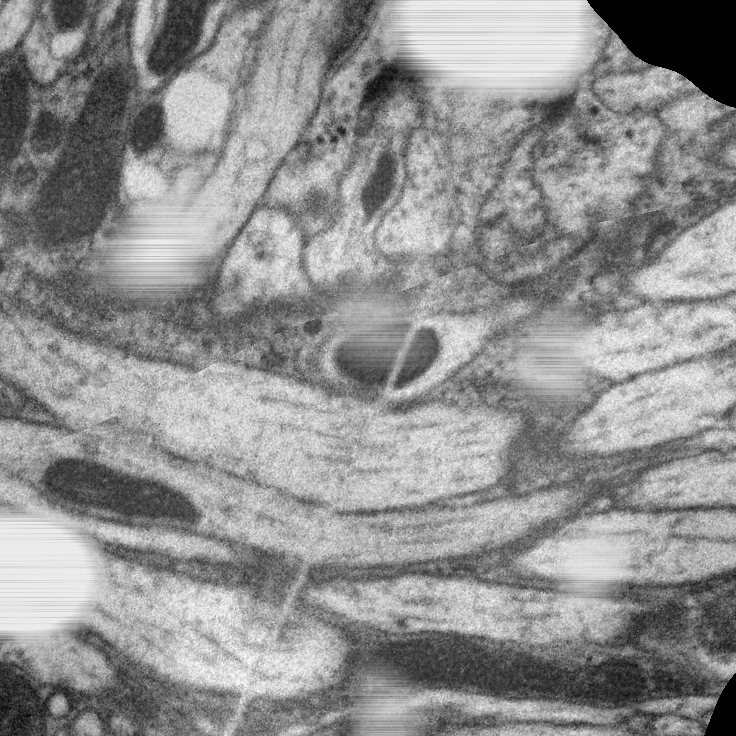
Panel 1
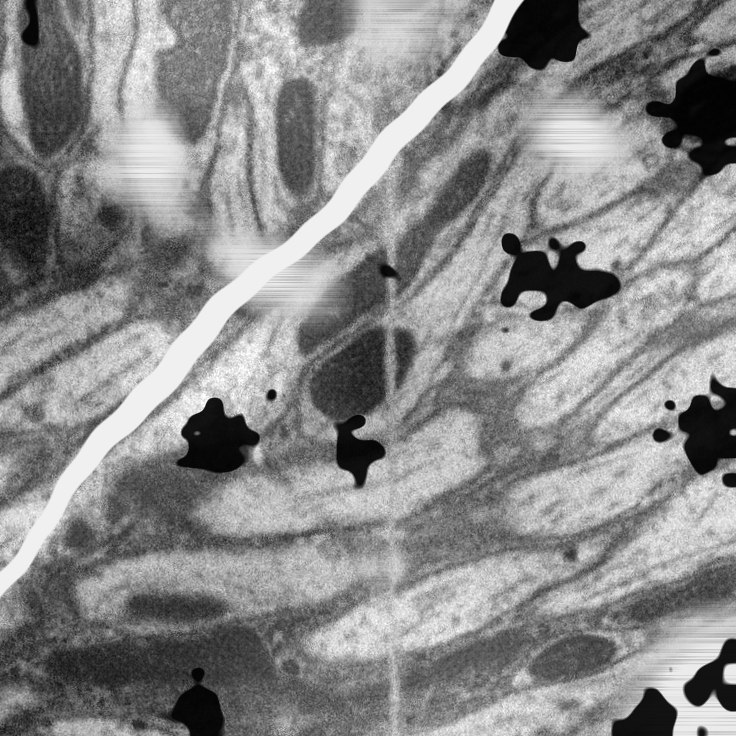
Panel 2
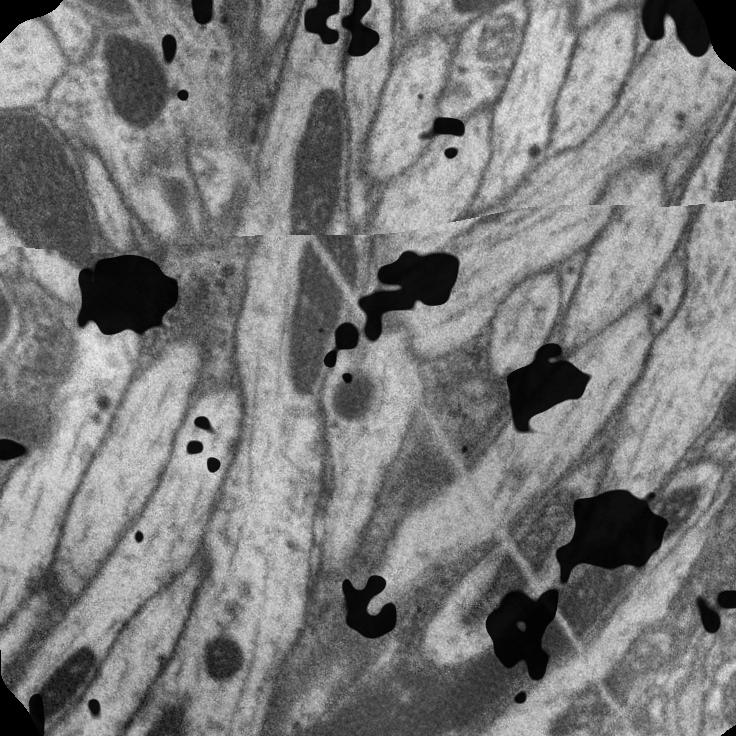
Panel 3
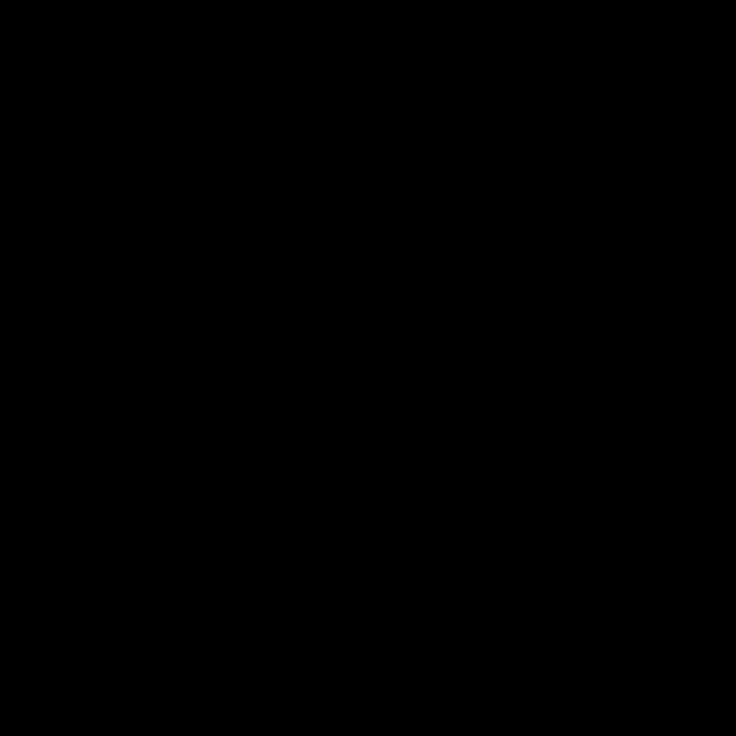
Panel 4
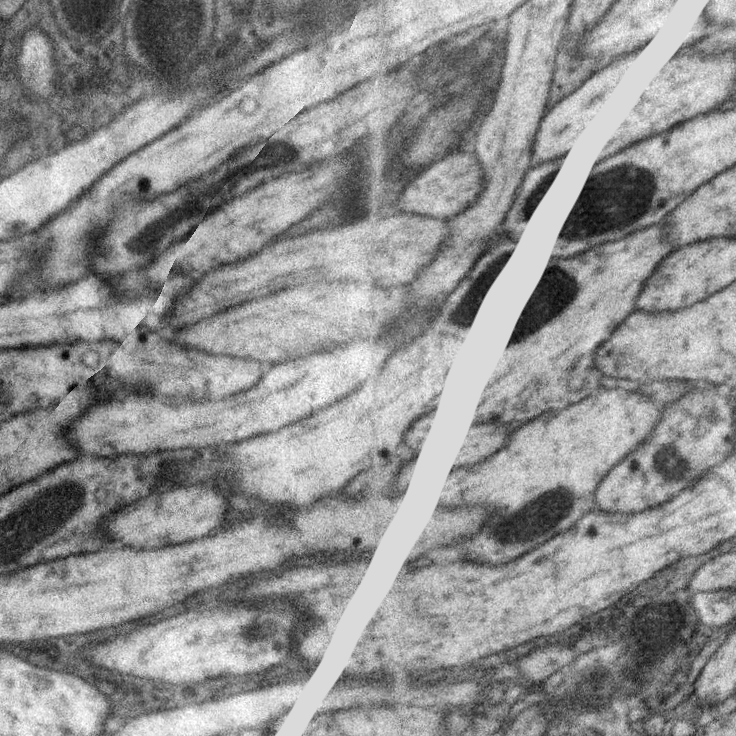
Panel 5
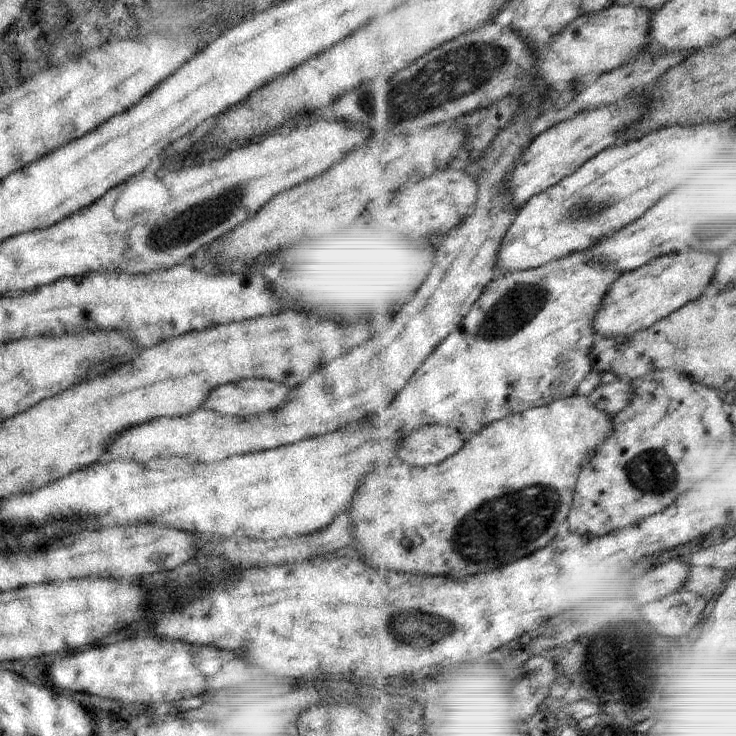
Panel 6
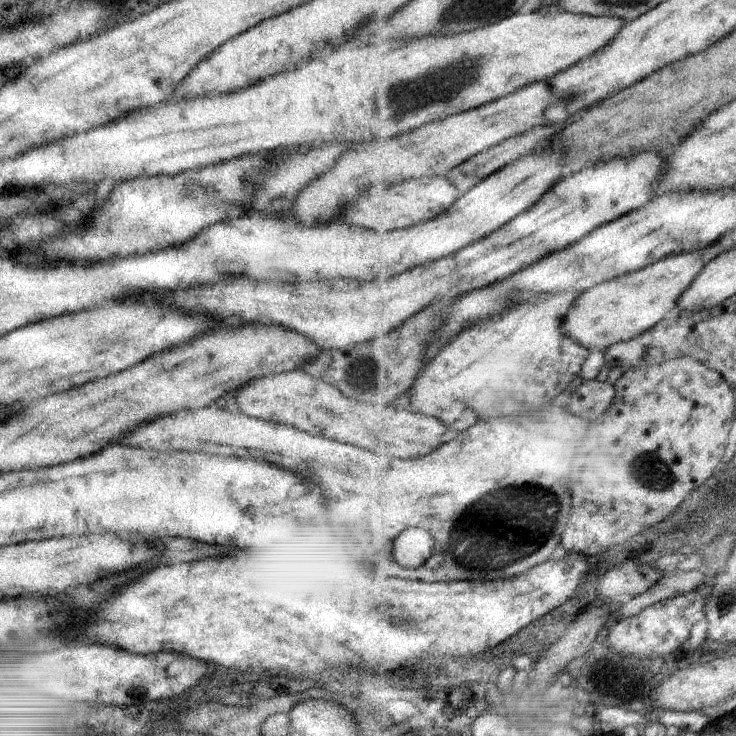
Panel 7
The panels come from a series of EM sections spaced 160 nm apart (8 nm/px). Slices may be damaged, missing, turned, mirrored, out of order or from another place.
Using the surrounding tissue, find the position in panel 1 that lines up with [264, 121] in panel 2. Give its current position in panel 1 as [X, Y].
[366, 118]

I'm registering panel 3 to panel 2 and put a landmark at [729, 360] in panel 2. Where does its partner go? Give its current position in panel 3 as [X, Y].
[640, 163]

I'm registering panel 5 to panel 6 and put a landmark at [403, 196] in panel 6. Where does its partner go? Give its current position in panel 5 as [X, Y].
[398, 178]

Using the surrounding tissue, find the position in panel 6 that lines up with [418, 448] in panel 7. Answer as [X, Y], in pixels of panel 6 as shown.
[418, 448]

